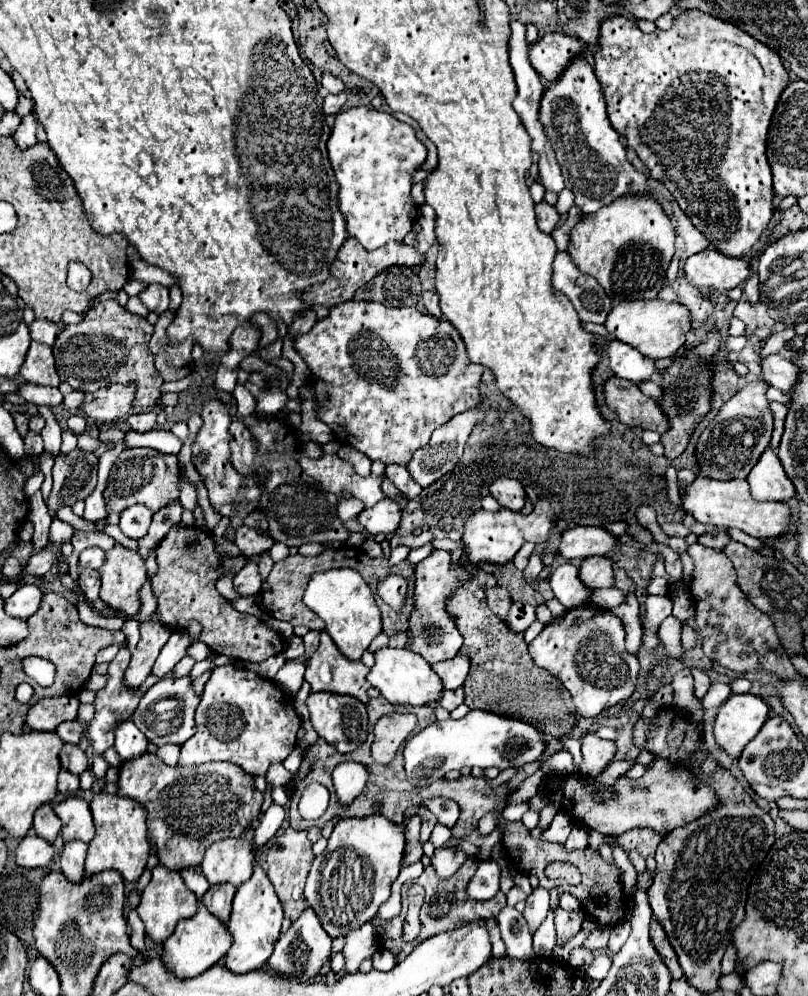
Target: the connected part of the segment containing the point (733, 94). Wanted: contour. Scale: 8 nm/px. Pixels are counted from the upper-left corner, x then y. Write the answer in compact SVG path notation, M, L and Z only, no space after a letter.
M698 10L680 12L670 30L654 30L652 34L640 32L634 22L622 16L610 16L600 26L598 46L600 50L594 54L594 68L614 130L626 138L626 146L636 150L650 176L660 180L672 192L690 222L710 240L714 248L736 258L748 256L752 244L758 242L762 232L768 228L774 212L766 138L776 102L780 100L782 88L788 84L784 60L772 48L758 42L738 26Z

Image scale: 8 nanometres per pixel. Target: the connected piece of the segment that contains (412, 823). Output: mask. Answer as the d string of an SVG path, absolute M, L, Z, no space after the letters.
M414 814L408 818L408 838L406 838L406 854L402 860L402 866L418 862L422 858L422 842L420 842L420 816Z

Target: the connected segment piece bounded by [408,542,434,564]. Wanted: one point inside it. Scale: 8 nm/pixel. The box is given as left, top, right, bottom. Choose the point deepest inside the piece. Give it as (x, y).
(417, 554)

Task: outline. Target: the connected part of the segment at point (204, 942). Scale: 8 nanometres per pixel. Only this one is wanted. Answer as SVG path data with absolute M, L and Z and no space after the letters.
M198 906L198 912L192 918L180 920L176 926L176 932L164 942L164 954L166 966L170 966L178 978L194 978L202 974L206 968L214 966L220 958L226 956L228 948L232 944L232 936L228 928L208 912L206 906Z

